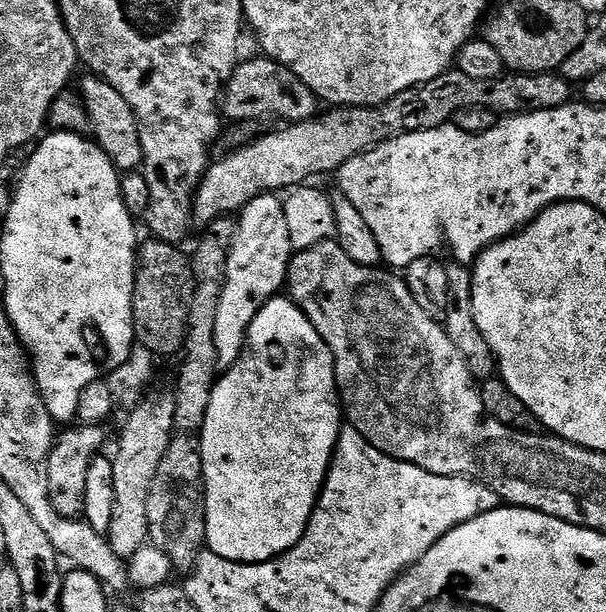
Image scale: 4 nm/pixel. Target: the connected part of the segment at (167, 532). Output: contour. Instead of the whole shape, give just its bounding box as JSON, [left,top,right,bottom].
[147,437,207,572]

